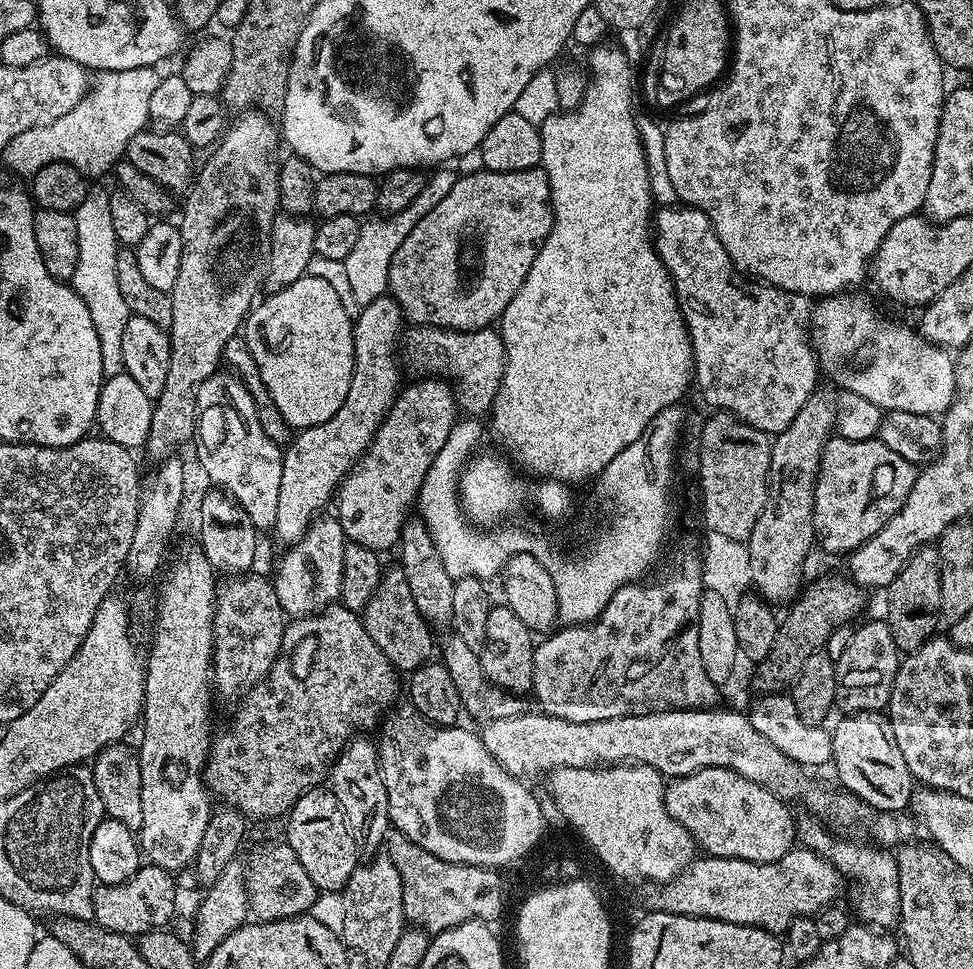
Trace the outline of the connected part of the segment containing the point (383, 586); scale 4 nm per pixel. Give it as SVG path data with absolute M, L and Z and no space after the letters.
M385 571L381 575L370 602L363 610L362 619L364 629L370 634L370 638L374 638L382 654L386 654L393 668L401 673L411 674L433 659L433 629L418 610L418 606L414 606L414 594L410 594L410 586L403 571L395 571Z

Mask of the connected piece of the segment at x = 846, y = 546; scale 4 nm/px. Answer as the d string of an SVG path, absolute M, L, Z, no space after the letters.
M878 438L871 440L829 439L820 459L820 473L816 479L816 497L814 498L814 522L819 547L828 552L851 553L865 544L871 536L878 534L888 525L888 520L906 502L910 490L918 475L917 465L906 462L902 454L894 454Z

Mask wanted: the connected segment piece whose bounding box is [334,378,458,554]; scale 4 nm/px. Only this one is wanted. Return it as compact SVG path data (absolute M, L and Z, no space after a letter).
M444 378L417 380L420 381L409 388L408 385L401 387L395 402L385 414L384 421L378 426L371 446L349 470L334 497L334 515L340 521L345 537L351 543L373 548L377 554L383 553L383 548L395 549L399 545L402 530L417 507L417 496L427 471L449 438L451 428L458 421L458 405L453 385Z

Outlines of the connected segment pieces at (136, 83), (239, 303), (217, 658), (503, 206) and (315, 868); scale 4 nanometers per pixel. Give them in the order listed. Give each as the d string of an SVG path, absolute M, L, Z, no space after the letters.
M156 68L103 73L99 77L101 80L91 85L88 94L68 114L6 145L2 151L3 167L17 177L24 176L20 178L31 178L50 162L66 162L88 178L111 173L125 159L130 138L149 127L150 97L160 77Z
M248 110L241 120L231 121L230 127L220 137L218 143L211 149L208 161L204 164L204 169L199 169L198 175L195 177L194 183L191 185L190 191L187 193L188 201L184 204L184 217L178 220L178 227L182 234L182 266L178 270L178 282L174 282L171 290L172 298L172 327L167 329L168 341L172 343L170 350L170 370L166 370L166 386L162 390L162 394L152 405L152 426L148 435L146 445L146 453L153 462L163 461L165 458L175 457L180 447L192 440L196 433L196 399L198 398L199 387L206 381L217 375L216 367L221 367L222 357L224 355L224 347L226 342L230 342L230 338L234 338L241 331L242 325L245 323L245 317L252 311L254 301L257 299L256 291L259 290L260 284L265 283L266 269L268 266L268 250L272 246L272 228L278 219L278 209L280 207L280 191L278 190L278 174L280 173L280 148L282 149L282 136L278 131L277 125L268 116L263 116L263 111Z
M252 575L229 579L232 580L229 584L221 583L216 589L216 613L212 623L214 684L224 692L243 693L249 686L261 683L281 659L286 614L278 602L276 585L269 577L267 580L264 576Z
M543 167L527 168L521 172L490 172L483 170L481 172L461 175L450 194L438 206L426 214L421 221L414 226L410 234L407 234L406 240L399 246L397 252L392 256L389 268L388 289L393 300L400 305L400 311L405 317L412 319L413 325L419 326L429 324L439 328L449 328L459 332L473 332L483 328L491 328L500 319L500 315L510 306L510 298L518 294L538 250L544 245L544 239L550 234L552 229L552 190L548 187L548 175Z
M324 786L309 788L294 801L286 819L286 843L294 850L298 862L302 862L302 870L310 874L310 882L314 882L321 893L339 893L358 865L358 840L345 809L340 807L340 797Z

